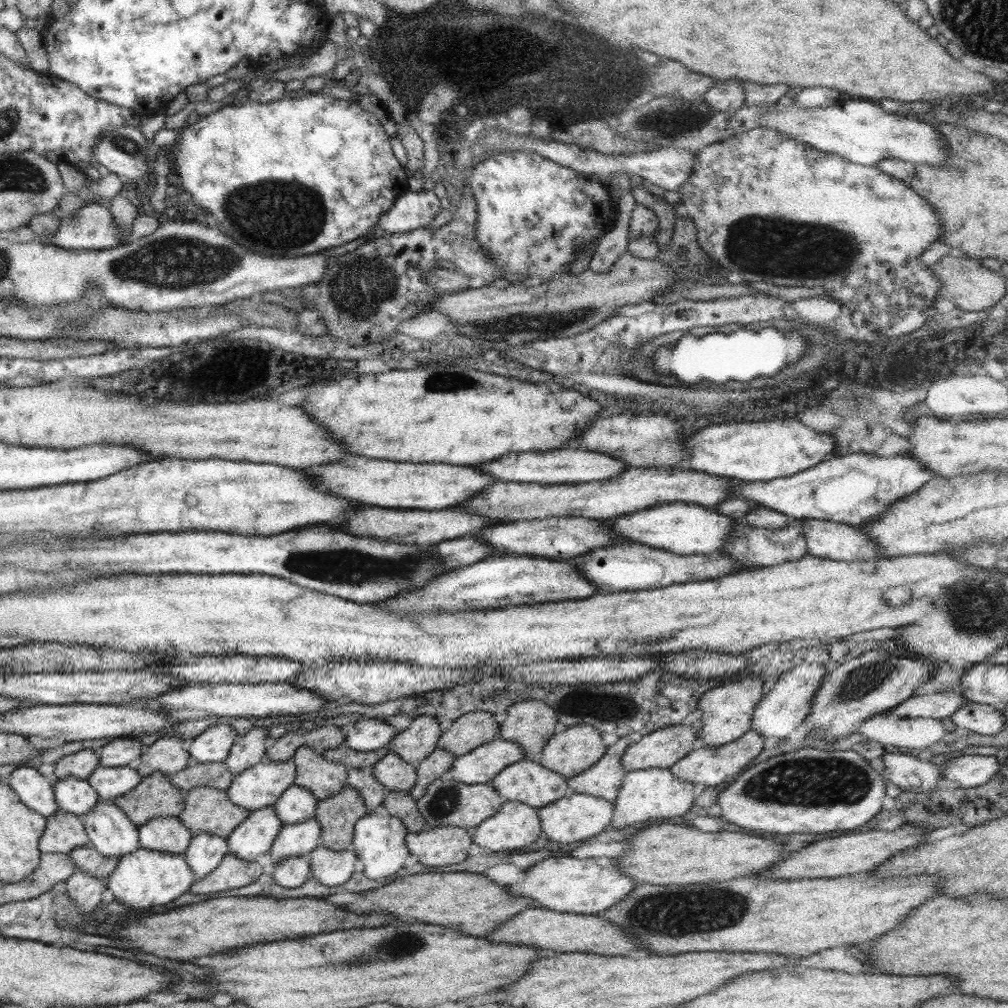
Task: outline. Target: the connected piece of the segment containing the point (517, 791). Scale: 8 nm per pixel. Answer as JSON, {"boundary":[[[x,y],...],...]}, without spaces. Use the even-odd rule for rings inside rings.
{"boundary":[[[526,758],[503,769],[490,784],[501,797],[505,798],[505,801],[523,802],[532,808],[539,809],[565,797],[570,792],[566,777],[548,770],[540,763],[528,762]]]}

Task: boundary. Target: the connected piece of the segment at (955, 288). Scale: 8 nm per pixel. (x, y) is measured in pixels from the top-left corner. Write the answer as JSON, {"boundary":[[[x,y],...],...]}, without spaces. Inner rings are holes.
{"boundary":[[[943,256],[940,261],[930,266],[933,273],[938,277],[940,291],[938,291],[937,300],[951,300],[962,310],[976,312],[984,309],[991,309],[999,305],[1000,299],[1006,295],[1005,277],[1001,273],[992,271],[981,265],[980,260],[972,257],[951,257]]]}

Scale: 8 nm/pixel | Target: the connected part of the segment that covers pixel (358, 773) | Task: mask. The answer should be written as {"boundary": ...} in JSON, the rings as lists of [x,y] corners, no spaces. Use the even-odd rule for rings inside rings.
{"boundary":[[[350,767],[346,770],[348,774],[346,783],[358,791],[358,794],[360,794],[367,806],[367,812],[373,814],[373,810],[383,804],[385,796],[390,790],[378,782],[378,780],[372,776],[372,773],[366,774],[366,772],[356,769],[357,768]]]}

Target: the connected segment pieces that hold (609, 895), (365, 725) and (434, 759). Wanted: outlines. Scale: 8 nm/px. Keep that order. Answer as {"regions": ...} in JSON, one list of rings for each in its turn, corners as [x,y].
{"regions":[[[[569,854],[548,857],[525,869],[525,879],[506,885],[510,894],[525,896],[540,908],[570,914],[597,914],[613,907],[637,886],[633,878],[621,873],[614,858],[574,858]]],[[[360,719],[354,728],[346,730],[346,746],[357,751],[371,751],[386,747],[397,735],[397,730],[381,719]]],[[[436,747],[434,752],[431,752],[424,760],[415,764],[416,783],[409,791],[415,801],[425,793],[430,783],[450,771],[455,757],[452,753]]]]}

